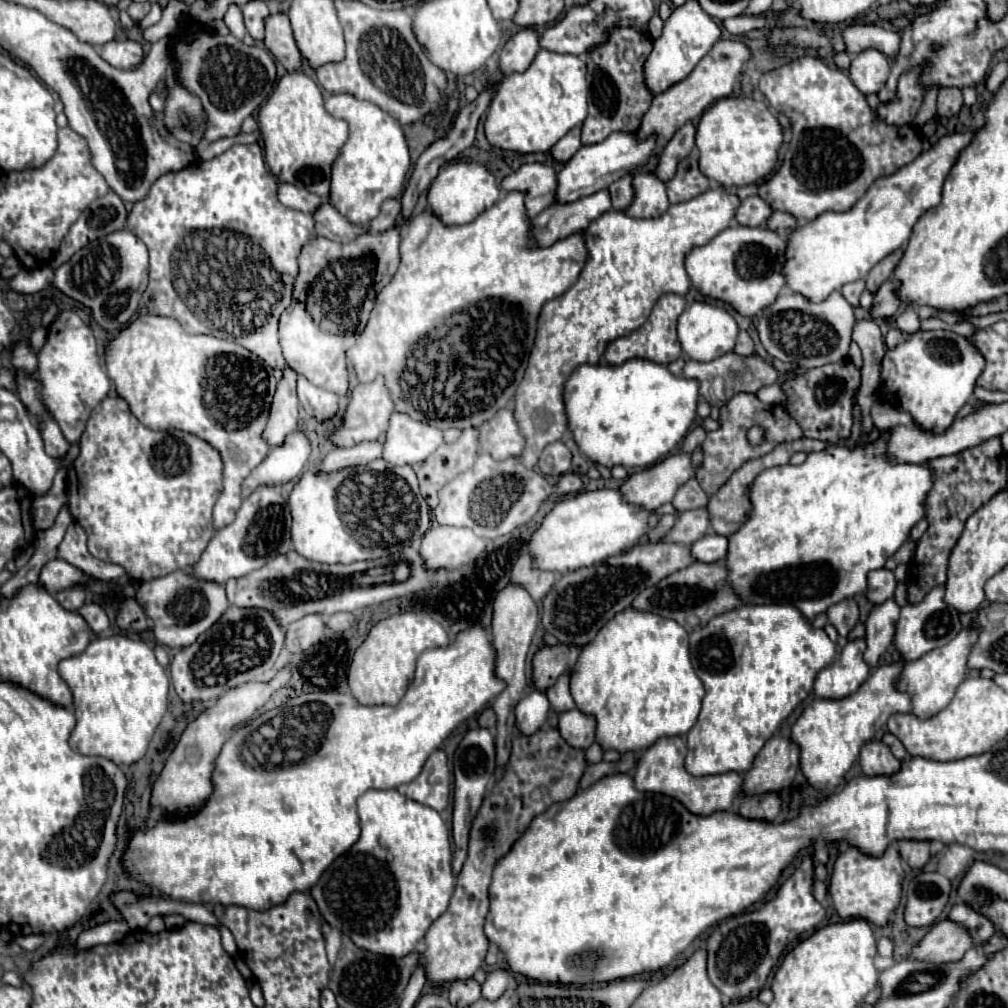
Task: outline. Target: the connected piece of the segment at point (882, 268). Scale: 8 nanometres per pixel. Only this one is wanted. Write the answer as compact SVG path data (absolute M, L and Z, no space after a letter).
M894 250L894 254L888 254L882 262L878 262L878 266L874 266L874 268L870 270L870 274L868 274L868 278L866 278L866 286L868 286L868 290L870 290L872 294L878 290L878 286L880 286L882 282L886 282L886 280L890 278L890 274L892 274L892 270L896 268L896 264L898 264L900 258L902 258L902 250Z

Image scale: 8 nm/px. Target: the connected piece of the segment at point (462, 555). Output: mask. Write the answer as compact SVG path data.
M432 526L420 544L420 558L426 570L454 570L474 562L484 550L484 540L468 528Z

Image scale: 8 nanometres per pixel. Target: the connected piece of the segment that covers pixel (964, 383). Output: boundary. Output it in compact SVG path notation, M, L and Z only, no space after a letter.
M918 330L906 342L886 350L880 366L880 394L908 412L918 426L942 434L942 430L952 426L958 410L972 398L982 368L984 358L966 336L948 330Z

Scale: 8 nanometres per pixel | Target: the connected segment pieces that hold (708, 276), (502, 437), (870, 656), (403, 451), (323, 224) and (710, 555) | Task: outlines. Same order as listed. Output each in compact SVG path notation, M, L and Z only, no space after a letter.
M730 226L716 234L708 244L692 248L686 254L684 266L692 286L702 296L722 300L742 316L754 316L770 306L784 286L784 276L780 274L784 248L786 240L764 226Z
M510 408L498 410L498 414L478 426L480 450L488 452L494 460L506 460L518 456L524 448L524 438L518 430L518 424Z
M890 598L880 606L874 606L868 620L866 620L866 652L864 662L874 668L878 664L878 658L888 650L892 644L896 622L900 616L900 606Z
M392 414L382 458L390 466L414 466L424 462L442 442L442 430L416 422L406 414Z
M326 200L322 202L322 206L318 206L318 210L314 210L312 216L314 216L314 230L316 230L316 234L326 236L330 240L338 240L338 242L350 242L358 234L370 230L368 226L352 226Z
M706 534L706 538L700 538L690 548L690 554L698 562L720 562L726 556L728 538L718 534Z

